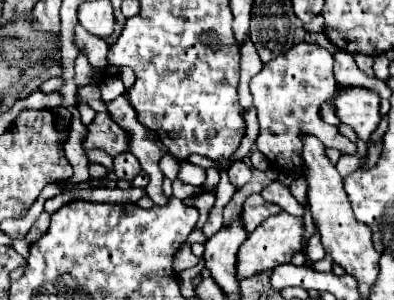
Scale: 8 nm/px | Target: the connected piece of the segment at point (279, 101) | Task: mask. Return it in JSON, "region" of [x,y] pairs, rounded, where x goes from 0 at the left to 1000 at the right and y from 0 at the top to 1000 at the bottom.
{"region":[[[764,140],[734,160],[723,180],[693,193],[668,220],[668,233],[637,267],[642,353],[657,393],[652,500],[668,507],[708,567],[764,573],[764,460],[759,440],[805,453],[825,487],[855,493],[871,513],[891,513],[901,480],[881,467],[855,420],[825,413],[810,387],[810,353],[830,340],[855,300],[845,260],[845,187],[835,167]]]}

